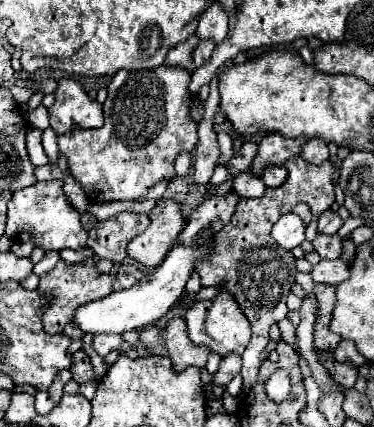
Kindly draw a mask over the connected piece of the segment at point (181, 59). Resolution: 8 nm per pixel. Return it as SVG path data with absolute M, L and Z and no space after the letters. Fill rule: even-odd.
M196 34L189 36L189 40L185 40L183 44L177 44L177 46L167 54L165 64L167 64L167 66L183 66L183 68L187 68L189 72L193 72L193 70L195 70L195 64L193 64L193 60L191 60L191 50L193 50L197 44L199 44L199 36L196 36Z

